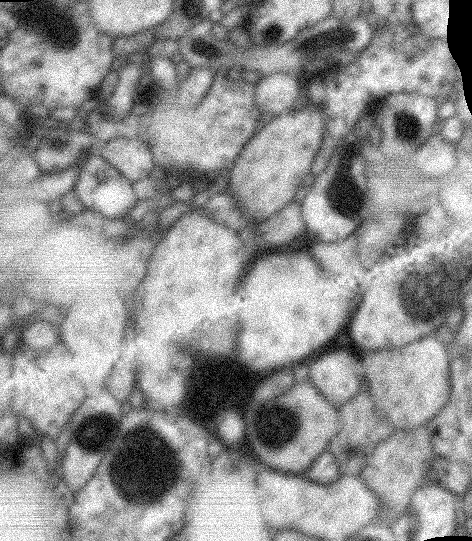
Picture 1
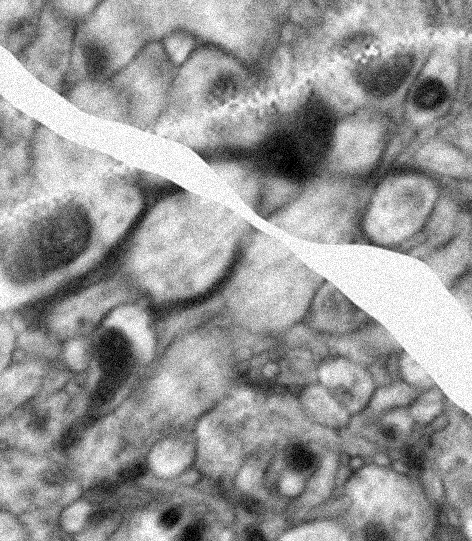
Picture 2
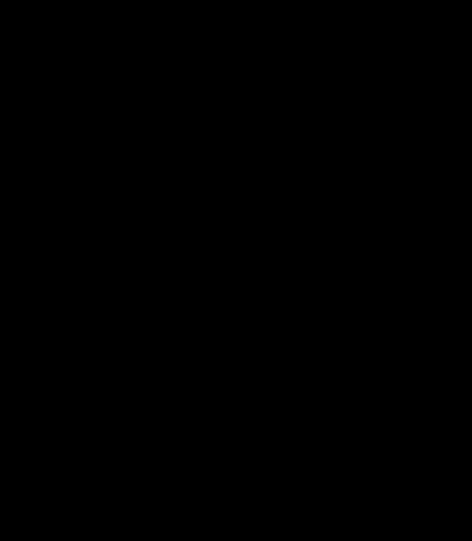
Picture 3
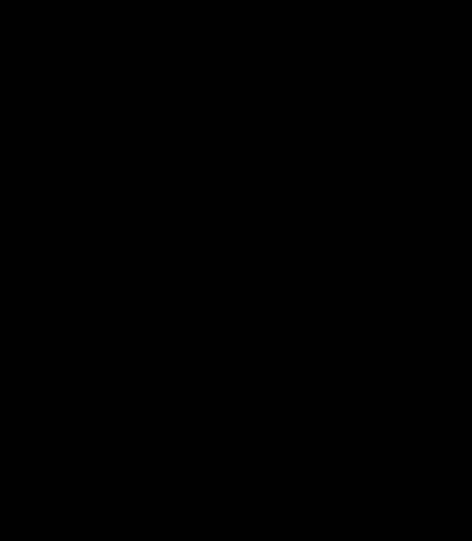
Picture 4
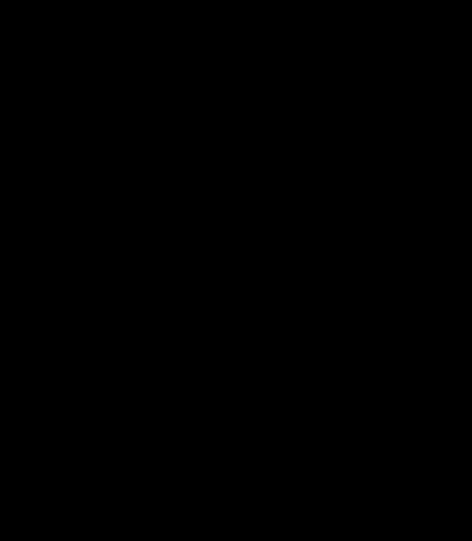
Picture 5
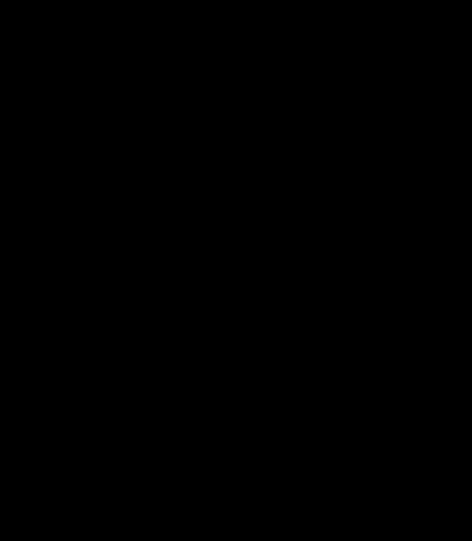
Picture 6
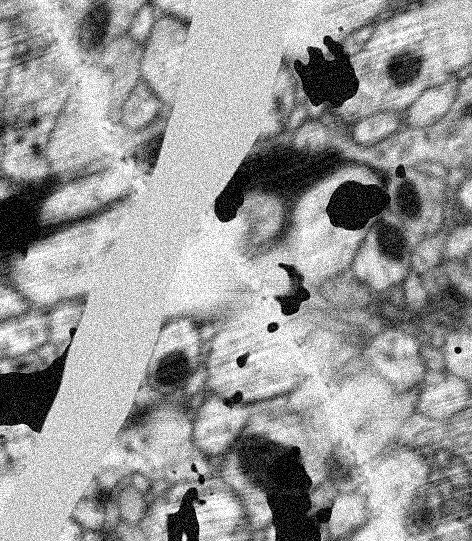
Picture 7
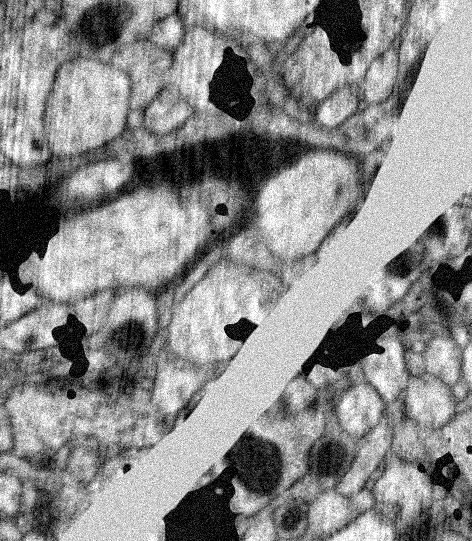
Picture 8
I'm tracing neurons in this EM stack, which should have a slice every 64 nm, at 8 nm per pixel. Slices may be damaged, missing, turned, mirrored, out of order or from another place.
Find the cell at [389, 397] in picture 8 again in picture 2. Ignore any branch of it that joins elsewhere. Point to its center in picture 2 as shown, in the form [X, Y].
[348, 381]

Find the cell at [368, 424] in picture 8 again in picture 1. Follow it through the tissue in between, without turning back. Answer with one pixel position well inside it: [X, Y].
[133, 160]

